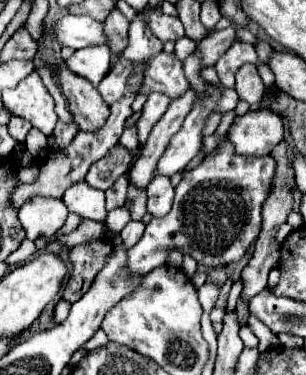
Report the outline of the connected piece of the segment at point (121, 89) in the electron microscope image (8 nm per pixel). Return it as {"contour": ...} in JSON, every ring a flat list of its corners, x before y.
{"contour":[[120,58,120,62,104,76,104,80,98,84,98,92,108,104,114,104,126,96,126,78,134,72,134,64,126,62,126,58]]}

